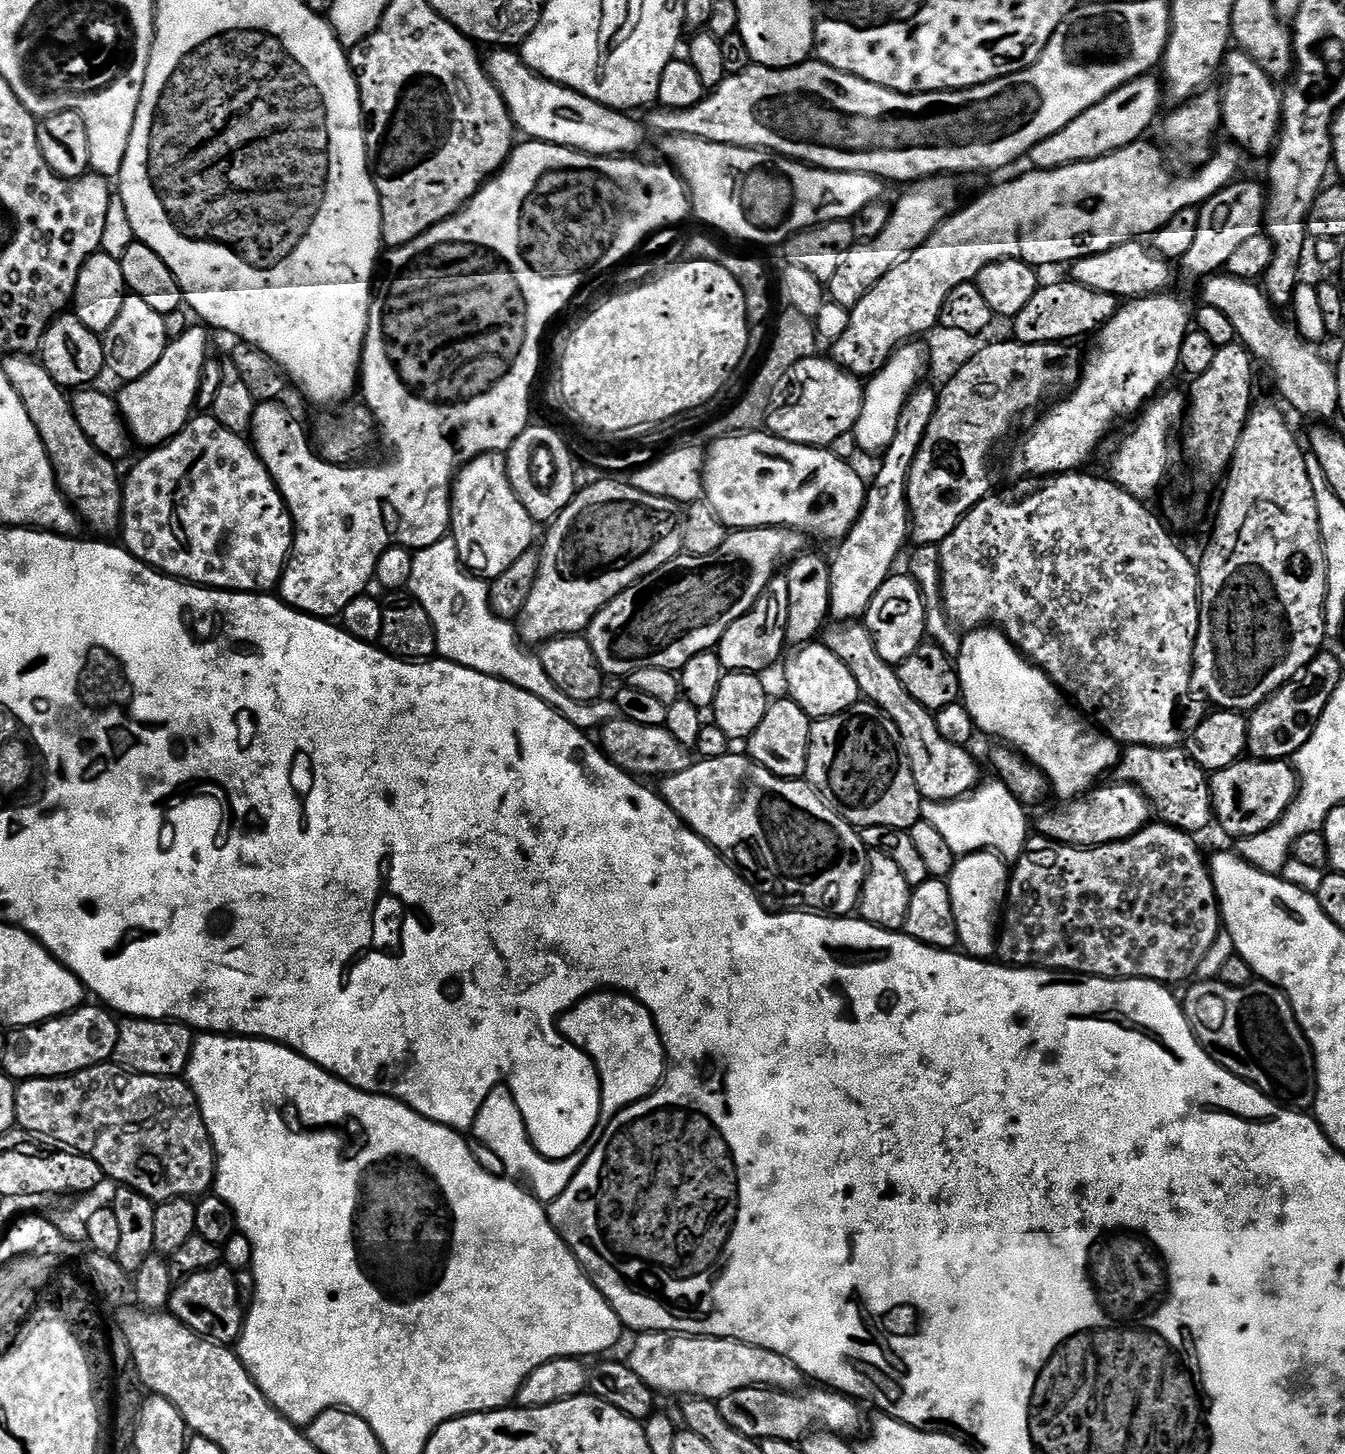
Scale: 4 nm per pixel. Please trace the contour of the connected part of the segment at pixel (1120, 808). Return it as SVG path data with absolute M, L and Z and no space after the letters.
M1111 783L1105 788L1097 786L1075 800L1061 803L1061 808L1046 813L1040 820L1039 835L1075 848L1097 848L1138 834L1138 830L1145 828L1153 819L1154 809L1151 800L1133 784Z

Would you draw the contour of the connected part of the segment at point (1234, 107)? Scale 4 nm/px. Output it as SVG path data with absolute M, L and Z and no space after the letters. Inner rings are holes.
M1239 50L1229 51L1224 57L1222 72L1223 75L1228 75L1220 98L1224 119L1222 128L1225 133L1228 131L1227 139L1243 149L1247 155L1249 152L1252 156L1267 157L1276 147L1284 105L1277 81L1268 76L1266 70L1262 70L1262 66L1258 66L1258 62L1250 58L1250 54Z

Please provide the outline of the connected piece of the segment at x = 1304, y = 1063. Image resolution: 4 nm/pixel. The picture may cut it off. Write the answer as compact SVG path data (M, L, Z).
M1217 978L1200 980L1192 986L1188 997L1183 997L1182 1007L1184 1016L1196 1035L1196 1041L1222 1067L1246 1083L1252 1084L1277 1104L1297 1110L1311 1109L1316 1103L1316 1056L1296 1020L1296 1012L1292 1009L1292 1003L1288 1001L1288 995L1281 988L1263 982L1253 982L1246 986L1226 986Z

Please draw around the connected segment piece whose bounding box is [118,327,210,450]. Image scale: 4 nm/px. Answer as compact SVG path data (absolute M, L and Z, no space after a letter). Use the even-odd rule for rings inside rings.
M203 327L188 328L180 337L169 339L166 350L158 362L142 378L129 380L118 395L120 414L135 443L145 444L145 449L159 448L187 426L194 415L196 395L202 378L202 366L210 359L209 333Z

